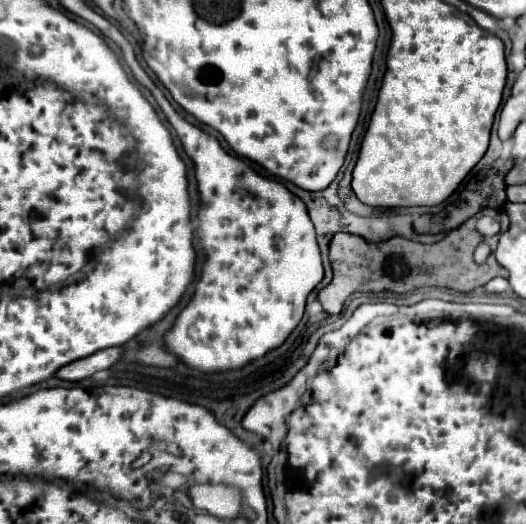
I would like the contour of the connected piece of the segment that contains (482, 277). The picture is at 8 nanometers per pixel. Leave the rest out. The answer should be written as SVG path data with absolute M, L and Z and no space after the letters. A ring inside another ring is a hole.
M483 209L479 215L471 217L461 227L453 229L443 241L433 243L433 245L413 243L403 237L393 237L393 239L387 239L381 243L369 243L369 241L361 239L359 235L351 235L351 233L333 235L331 245L329 245L329 261L333 267L333 279L327 287L323 287L317 293L317 301L323 305L323 309L327 313L339 315L345 299L353 291L407 293L407 291L413 291L419 287L447 287L447 289L467 293L467 291L473 291L475 287L483 287L493 277L507 277L507 271L493 257L499 235L481 237L475 229L475 223L481 215L491 215L491 217L499 219L501 233L509 227L509 219L501 209ZM481 241L485 241L491 247L491 255L487 257L485 263L477 265L473 261L473 249Z

